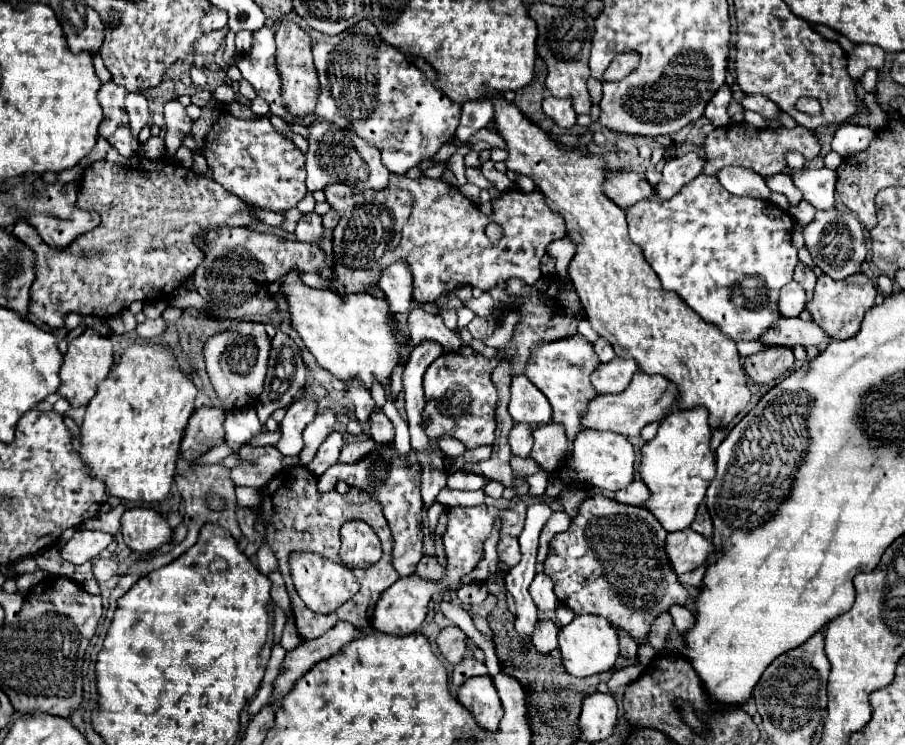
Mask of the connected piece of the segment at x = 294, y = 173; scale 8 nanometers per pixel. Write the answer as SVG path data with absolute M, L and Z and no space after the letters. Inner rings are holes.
M225 109L219 111L211 137L205 137L203 153L213 173L213 181L249 205L281 213L295 207L307 193L305 155L291 141L281 137L267 117L247 121L235 119Z

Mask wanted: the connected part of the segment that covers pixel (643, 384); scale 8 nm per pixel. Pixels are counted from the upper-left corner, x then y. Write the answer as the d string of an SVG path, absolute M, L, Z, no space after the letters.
M637 371L629 383L629 387L623 393L617 395L599 395L593 401L589 401L587 411L581 417L581 429L609 429L613 433L621 433L625 437L635 437L641 433L641 429L651 421L661 421L667 413L673 411L675 403L675 387L673 383L665 381L661 375L645 375Z

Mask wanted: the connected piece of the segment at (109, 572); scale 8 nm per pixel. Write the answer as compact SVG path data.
M93 559L93 575L99 583L107 581L117 575L117 563L113 559Z

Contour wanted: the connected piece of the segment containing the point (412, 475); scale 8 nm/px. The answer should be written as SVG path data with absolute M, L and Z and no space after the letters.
M377 449L373 457L365 457L365 461L359 461L357 465L349 463L337 463L329 467L319 479L317 479L317 491L325 493L335 489L335 483L343 479L349 485L357 485L359 489L365 489L377 501L383 505L385 519L389 523L389 529L393 533L393 567L399 577L407 577L415 573L415 567L419 559L423 557L423 531L421 531L421 493L419 493L419 483L421 483L421 469L415 459L415 451L411 453L411 463L407 465L395 449Z

